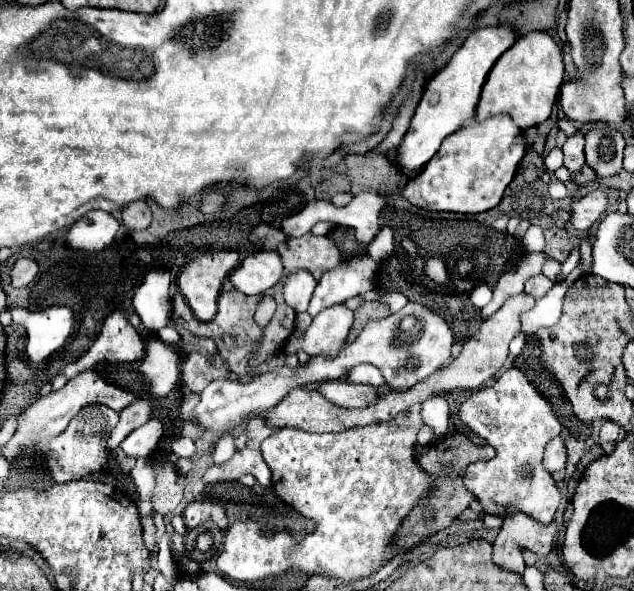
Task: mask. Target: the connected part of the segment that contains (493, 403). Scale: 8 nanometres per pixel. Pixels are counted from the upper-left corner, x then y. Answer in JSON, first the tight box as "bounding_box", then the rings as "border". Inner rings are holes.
{"bounding_box":[460,368,562,524],"border":[[[508,368],[492,386],[468,396],[460,408],[460,418],[496,450],[492,460],[472,462],[464,474],[464,486],[478,498],[484,512],[500,516],[524,512],[542,524],[548,524],[554,518],[562,496],[550,472],[542,466],[542,458],[548,440],[558,436],[562,426],[556,420],[552,406],[538,396],[538,390],[524,372]],[[496,506],[500,506],[502,512],[496,512]]]}

